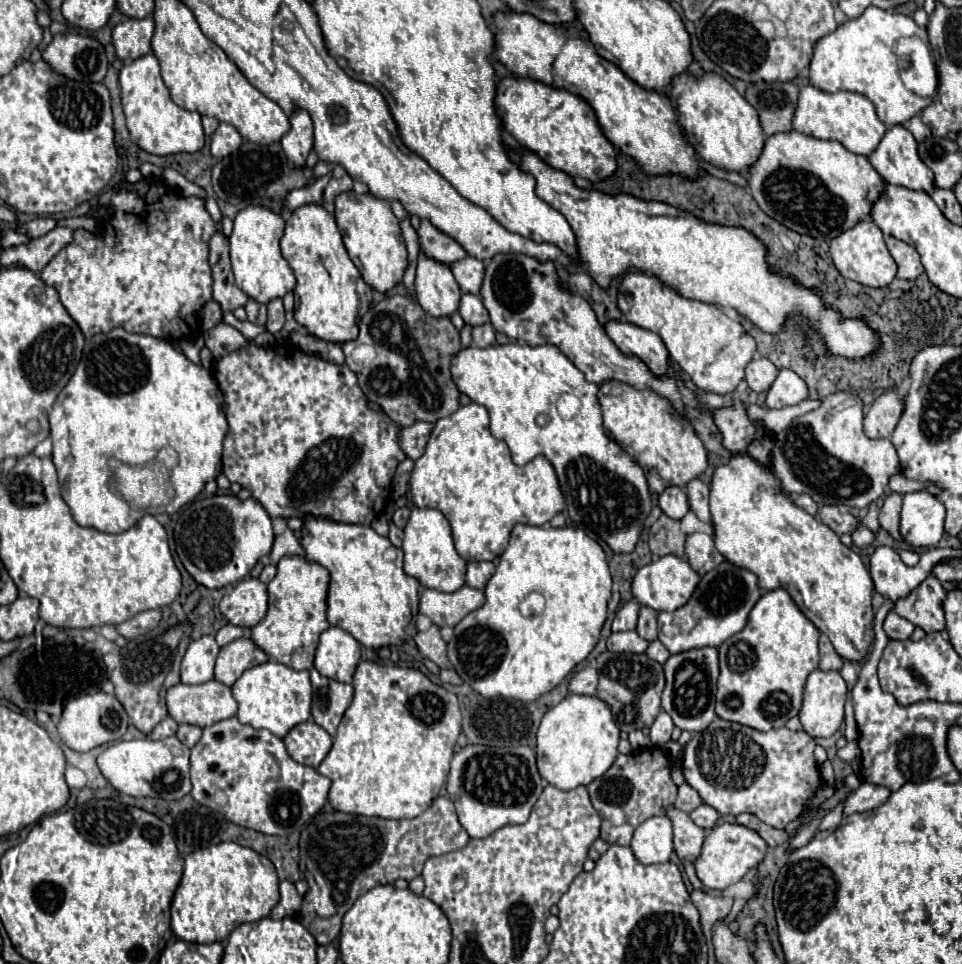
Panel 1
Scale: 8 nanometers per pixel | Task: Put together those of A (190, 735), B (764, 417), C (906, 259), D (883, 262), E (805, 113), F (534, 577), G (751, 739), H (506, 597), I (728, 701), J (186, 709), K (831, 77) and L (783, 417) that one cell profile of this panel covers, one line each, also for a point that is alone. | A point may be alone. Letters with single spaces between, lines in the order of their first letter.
A
B L
C
D
E
F H
G
I
J
K

